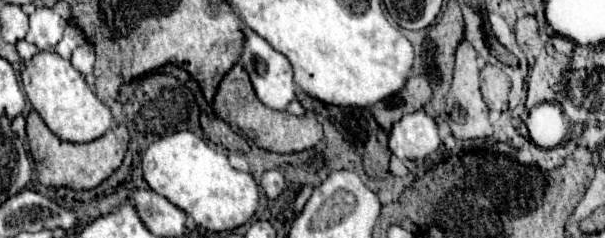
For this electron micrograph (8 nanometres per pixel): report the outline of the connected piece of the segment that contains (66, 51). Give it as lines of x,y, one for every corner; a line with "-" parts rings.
69,25
69,27
65,29
63,39
57,43
55,51
57,51
63,59
69,59
69,57
71,57
71,51
73,51
77,45
81,45
81,43
85,43
85,35
83,35
83,31
77,29
75,25

